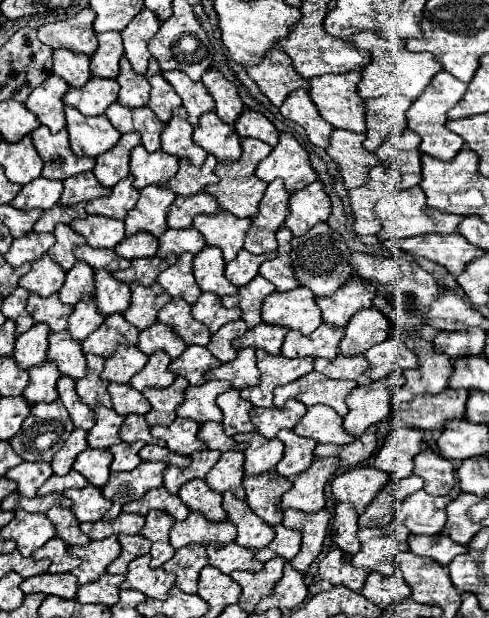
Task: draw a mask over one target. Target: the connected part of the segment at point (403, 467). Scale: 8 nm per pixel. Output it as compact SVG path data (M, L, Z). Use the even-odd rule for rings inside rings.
M401 426L395 428L379 454L375 456L375 468L387 472L391 478L407 478L413 474L413 458L421 452L423 434L419 430Z

